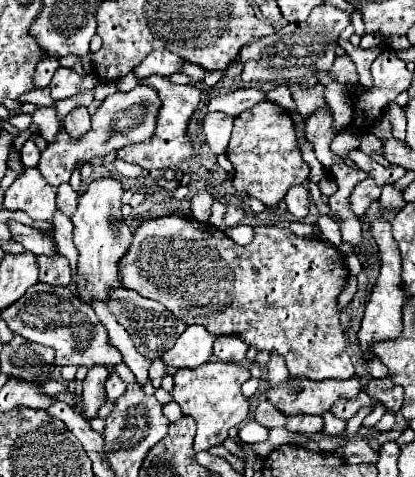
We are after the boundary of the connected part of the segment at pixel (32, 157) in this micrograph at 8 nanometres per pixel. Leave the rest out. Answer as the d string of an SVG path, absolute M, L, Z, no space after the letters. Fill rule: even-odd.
M28 139L22 147L22 163L24 167L36 167L40 161L40 151L32 139Z

